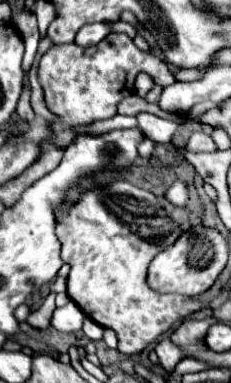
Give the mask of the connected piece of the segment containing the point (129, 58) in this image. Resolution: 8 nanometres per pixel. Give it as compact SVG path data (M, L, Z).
M110 33L102 43L94 47L52 45L38 63L38 81L44 89L44 99L48 109L60 119L52 123L54 143L68 147L74 139L70 131L72 125L92 123L98 119L108 119L116 115L116 105L134 93L134 79L140 71L148 71L156 85L172 85L174 75L168 71L166 63L158 59L152 51L140 51L126 33Z

